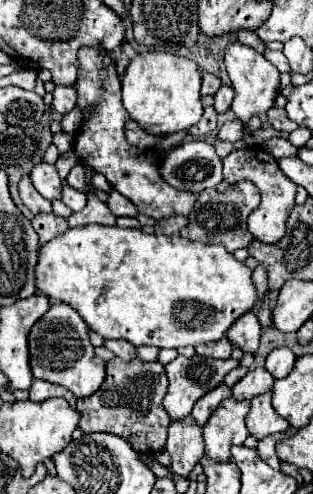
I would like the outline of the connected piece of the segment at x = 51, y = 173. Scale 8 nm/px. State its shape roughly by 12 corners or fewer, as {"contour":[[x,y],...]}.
{"contour":[[39,161],[29,173],[35,189],[47,199],[59,199],[57,167]]}

